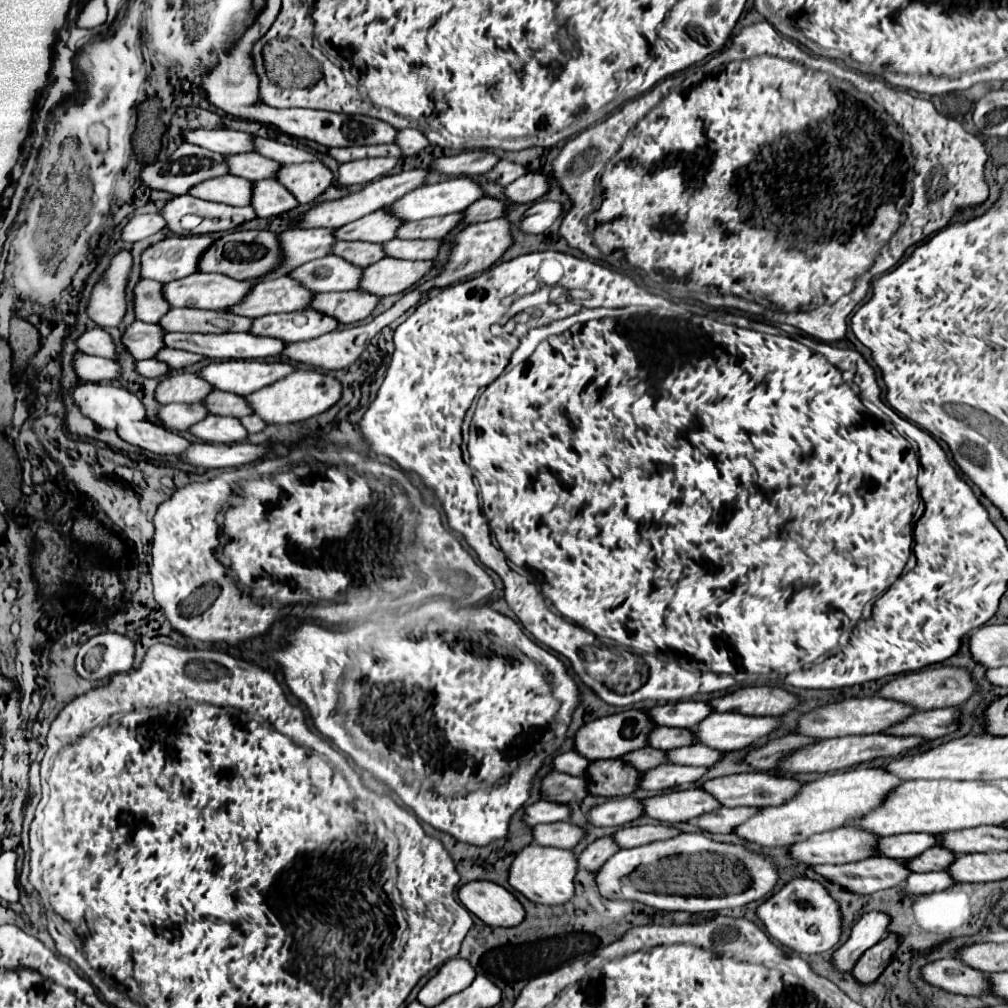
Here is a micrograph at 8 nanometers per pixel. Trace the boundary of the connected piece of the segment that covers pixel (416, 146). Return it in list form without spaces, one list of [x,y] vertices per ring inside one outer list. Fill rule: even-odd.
[[[399,130],[395,136],[395,144],[399,146],[403,156],[413,156],[429,146],[427,138],[419,130]]]

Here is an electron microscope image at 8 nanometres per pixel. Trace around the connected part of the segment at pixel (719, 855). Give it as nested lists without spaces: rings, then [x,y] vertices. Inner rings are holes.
[[[679,834],[675,838],[657,840],[645,846],[615,852],[603,868],[595,872],[599,892],[611,900],[631,900],[651,906],[661,912],[717,912],[727,908],[745,906],[753,900],[763,900],[777,882],[777,870],[767,856],[749,852],[737,844],[721,844],[705,838],[703,834]]]

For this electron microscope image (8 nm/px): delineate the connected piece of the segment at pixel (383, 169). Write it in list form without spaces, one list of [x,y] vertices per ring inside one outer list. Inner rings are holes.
[[[379,156],[379,158],[363,158],[363,160],[351,160],[345,164],[339,164],[339,182],[343,186],[351,184],[369,184],[371,180],[381,178],[397,164],[397,158],[393,156]]]

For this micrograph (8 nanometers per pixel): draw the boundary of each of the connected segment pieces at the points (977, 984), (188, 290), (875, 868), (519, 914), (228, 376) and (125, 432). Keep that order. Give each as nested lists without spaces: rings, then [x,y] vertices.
[[[943,958],[925,964],[921,968],[921,978],[937,988],[965,996],[983,996],[987,990],[985,974],[963,966],[957,958]]]
[[[195,272],[191,276],[163,284],[161,294],[169,306],[185,308],[207,308],[207,310],[225,310],[231,304],[237,304],[251,286],[241,280],[231,280],[223,274],[203,274]]]
[[[875,856],[853,862],[853,864],[813,866],[811,870],[827,878],[829,882],[841,886],[843,890],[861,894],[861,896],[867,896],[885,888],[897,888],[911,874],[907,872],[907,866],[903,864],[903,860],[875,858]]]
[[[489,880],[461,886],[459,900],[489,926],[517,926],[525,918],[521,902],[503,886]]]
[[[223,360],[209,362],[197,374],[213,388],[247,396],[275,380],[291,374],[295,368],[289,362],[259,362],[259,360]]]
[[[137,422],[131,426],[121,426],[117,428],[117,436],[125,440],[127,444],[133,444],[137,448],[143,448],[161,456],[179,454],[183,452],[183,448],[187,448],[187,444],[191,444],[183,436],[151,422]]]

